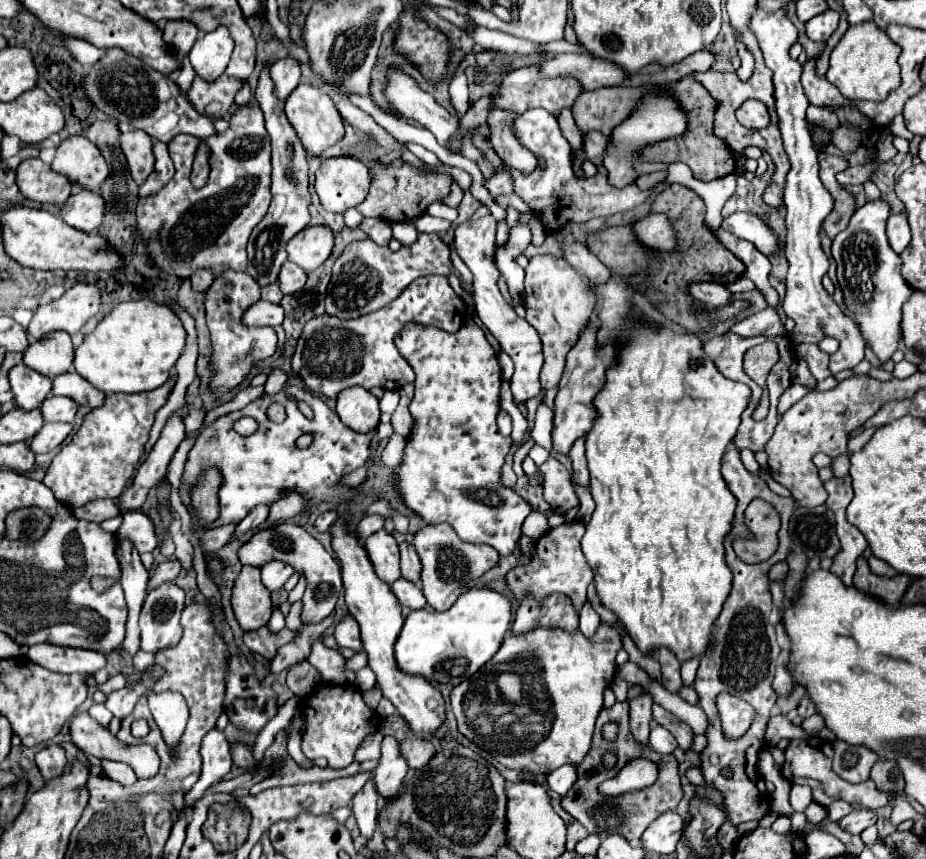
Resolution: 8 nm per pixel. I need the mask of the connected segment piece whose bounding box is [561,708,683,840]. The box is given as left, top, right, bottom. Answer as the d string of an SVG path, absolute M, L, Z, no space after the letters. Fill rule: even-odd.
M603 708L599 712L599 720L597 720L597 726L595 726L595 734L593 734L593 746L591 746L591 752L583 758L583 762L577 766L579 770L579 780L577 784L563 796L561 800L561 806L575 818L579 820L589 834L601 834L603 838L609 836L609 834L621 834L625 836L627 840L639 840L641 834L647 830L647 826L659 818L663 812L667 810L675 810L681 796L683 796L683 790L681 790L681 784L679 784L679 774L677 774L677 760L673 754L665 754L665 756L659 756L657 752L653 752L649 746L645 748L637 748L637 744L633 744L633 736L629 736L629 724L623 724L619 722L619 734L617 734L617 740L615 742L607 742L603 738L603 726L609 722L609 708ZM605 750L613 750L617 754L617 766L615 770L605 770L601 764L599 764L599 758ZM633 758L647 758L651 762L655 762L659 766L659 778L653 786L649 786L647 790L641 790L641 792L631 792L629 796L619 796L617 800L603 800L597 792L597 786L611 778L613 772L617 772L619 766L627 764L629 760Z

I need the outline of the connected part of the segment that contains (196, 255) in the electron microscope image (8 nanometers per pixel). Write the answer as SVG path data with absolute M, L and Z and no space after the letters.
M257 104L239 106L229 120L229 128L205 140L213 154L209 158L209 182L201 190L189 182L199 142L191 134L177 134L167 144L175 162L175 176L155 194L139 198L135 210L137 232L147 246L149 258L155 268L175 278L191 278L197 270L209 270L213 276L227 270L245 272L245 244L271 202L271 148L267 148L263 112Z

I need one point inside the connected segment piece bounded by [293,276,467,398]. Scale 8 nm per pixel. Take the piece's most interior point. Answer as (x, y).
(331, 353)

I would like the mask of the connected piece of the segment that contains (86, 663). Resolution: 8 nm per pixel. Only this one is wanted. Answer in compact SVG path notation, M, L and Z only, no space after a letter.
M37 644L29 648L27 658L51 672L59 674L95 674L105 666L105 656L79 648L57 648L51 644Z

